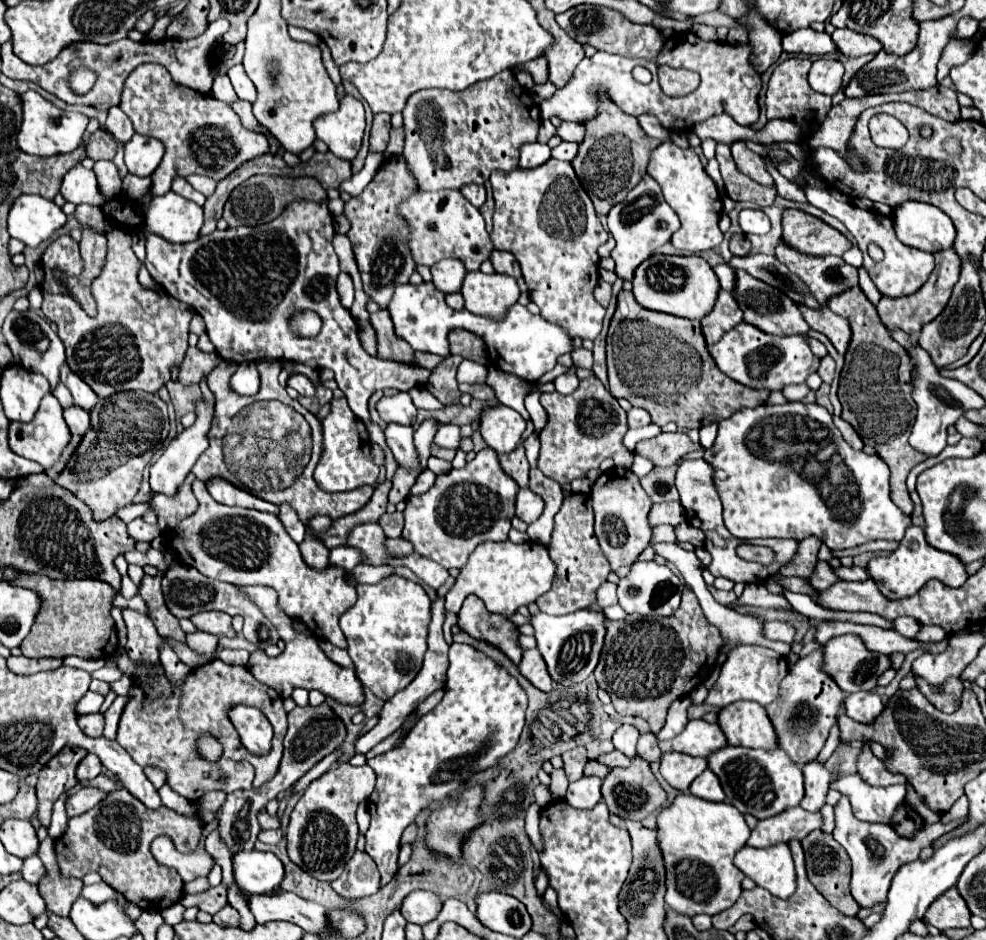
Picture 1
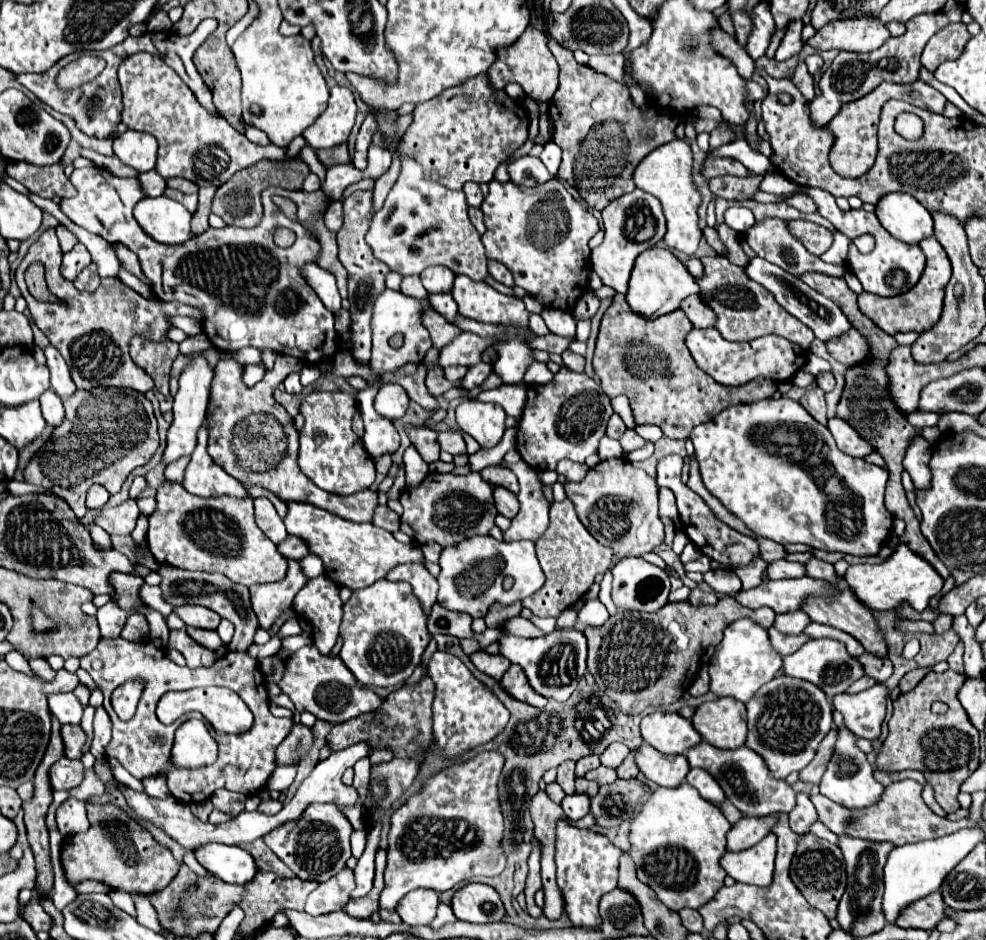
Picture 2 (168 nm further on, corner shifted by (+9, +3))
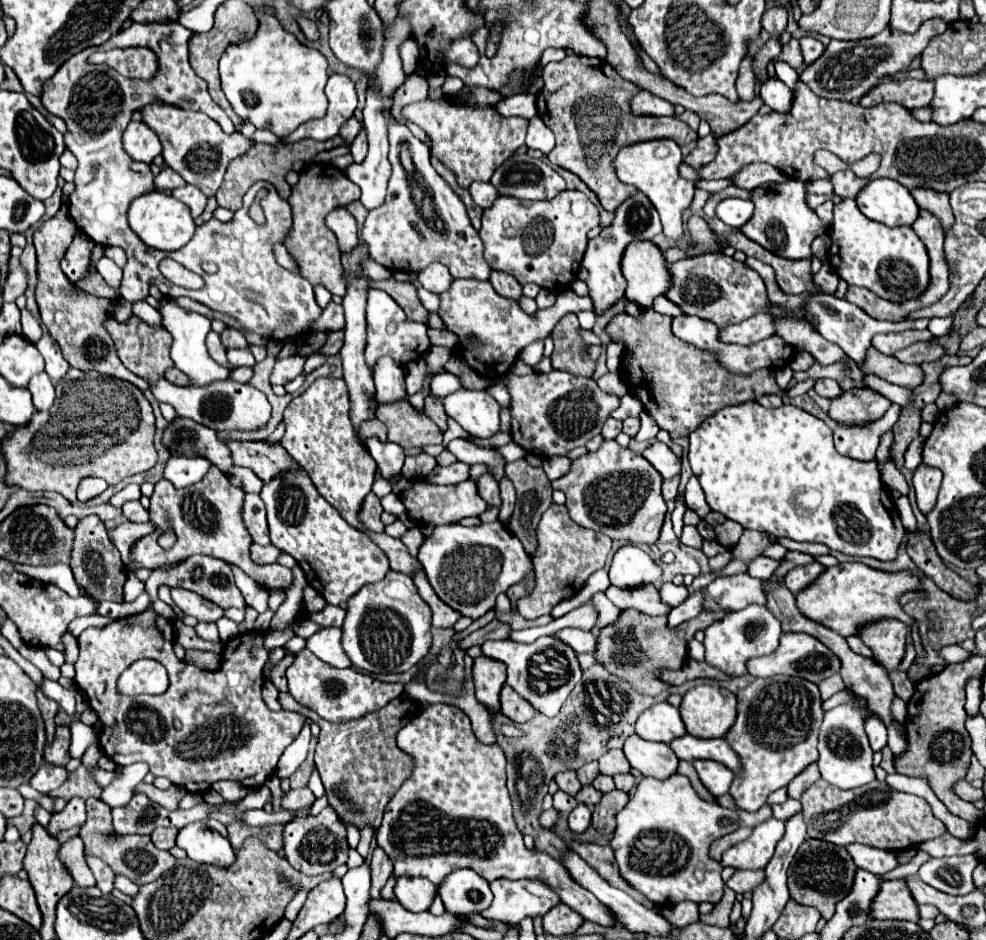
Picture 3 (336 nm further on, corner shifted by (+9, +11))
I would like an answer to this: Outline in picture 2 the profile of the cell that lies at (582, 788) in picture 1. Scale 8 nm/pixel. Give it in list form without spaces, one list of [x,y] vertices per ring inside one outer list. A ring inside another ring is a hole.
[[[580,793],[566,795],[564,801],[562,801],[562,809],[564,809],[566,817],[570,817],[570,819],[582,819],[590,811],[590,799],[586,795],[580,795]]]

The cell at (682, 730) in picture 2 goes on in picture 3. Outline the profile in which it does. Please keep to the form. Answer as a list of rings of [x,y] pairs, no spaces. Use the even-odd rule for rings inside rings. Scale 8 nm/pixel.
[[[656,703],[642,711],[636,721],[636,733],[646,741],[672,743],[674,739],[686,735],[686,727],[676,707],[670,703]]]

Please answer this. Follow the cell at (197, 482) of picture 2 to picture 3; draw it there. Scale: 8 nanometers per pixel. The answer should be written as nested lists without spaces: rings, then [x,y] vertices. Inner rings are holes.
[[[172,455],[166,463],[164,477],[176,489],[184,489],[188,485],[194,485],[194,483],[202,481],[210,467],[212,467],[212,463],[204,457],[178,457],[178,455]]]

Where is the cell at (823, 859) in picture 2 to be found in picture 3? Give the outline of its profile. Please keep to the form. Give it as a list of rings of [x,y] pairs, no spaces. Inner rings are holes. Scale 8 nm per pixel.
[[[806,839],[788,869],[790,897],[802,905],[816,907],[824,919],[830,919],[834,915],[834,905],[850,891],[854,869],[856,865],[844,847],[820,839]]]

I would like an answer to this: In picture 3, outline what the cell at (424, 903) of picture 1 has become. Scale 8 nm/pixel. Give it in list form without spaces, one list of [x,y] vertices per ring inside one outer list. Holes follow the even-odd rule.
[[[404,877],[402,881],[396,881],[394,895],[400,901],[400,905],[412,913],[428,911],[434,897],[436,897],[436,887],[422,879],[422,877]]]

